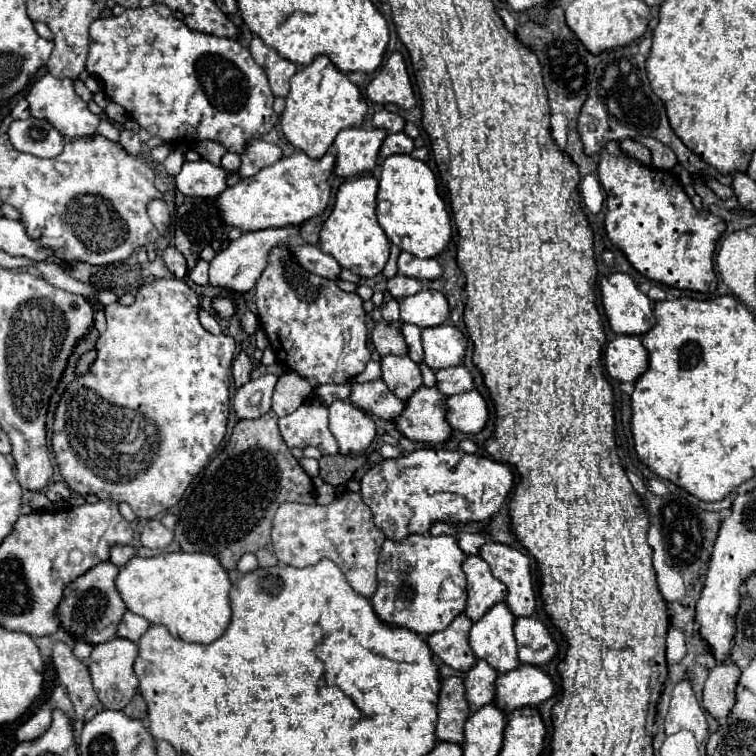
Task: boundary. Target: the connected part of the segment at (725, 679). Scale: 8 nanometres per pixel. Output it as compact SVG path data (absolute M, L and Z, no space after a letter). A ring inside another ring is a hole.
M717 663L717 667L711 669L703 687L703 705L715 719L727 717L733 709L739 675L741 669L737 663Z

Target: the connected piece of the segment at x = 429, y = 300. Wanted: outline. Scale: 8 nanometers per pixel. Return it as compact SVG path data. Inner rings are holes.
M419 291L401 301L401 319L413 325L435 327L445 323L449 317L449 303L441 291Z

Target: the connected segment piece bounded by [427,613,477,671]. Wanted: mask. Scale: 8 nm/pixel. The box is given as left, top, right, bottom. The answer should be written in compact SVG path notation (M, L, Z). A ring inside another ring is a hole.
M459 615L453 619L453 623L443 629L437 631L433 635L427 637L427 643L431 647L431 651L449 667L457 669L457 671L469 671L475 663L477 657L473 655L471 647L469 647L469 629L471 629L471 621L467 615Z

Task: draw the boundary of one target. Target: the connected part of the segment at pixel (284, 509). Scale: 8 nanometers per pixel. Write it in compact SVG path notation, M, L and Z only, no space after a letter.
M343 493L329 505L283 503L273 517L271 539L279 563L307 567L321 559L331 559L345 573L349 585L363 597L371 597L377 589L375 569L385 533L375 525L371 509L359 493Z

